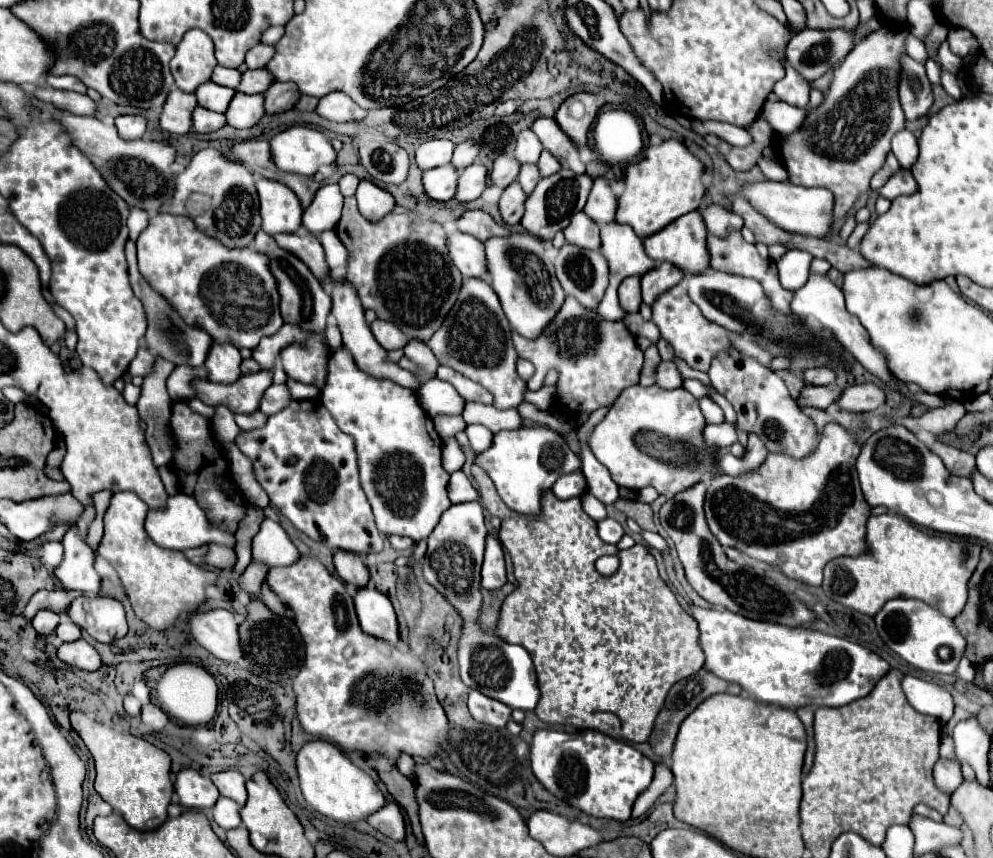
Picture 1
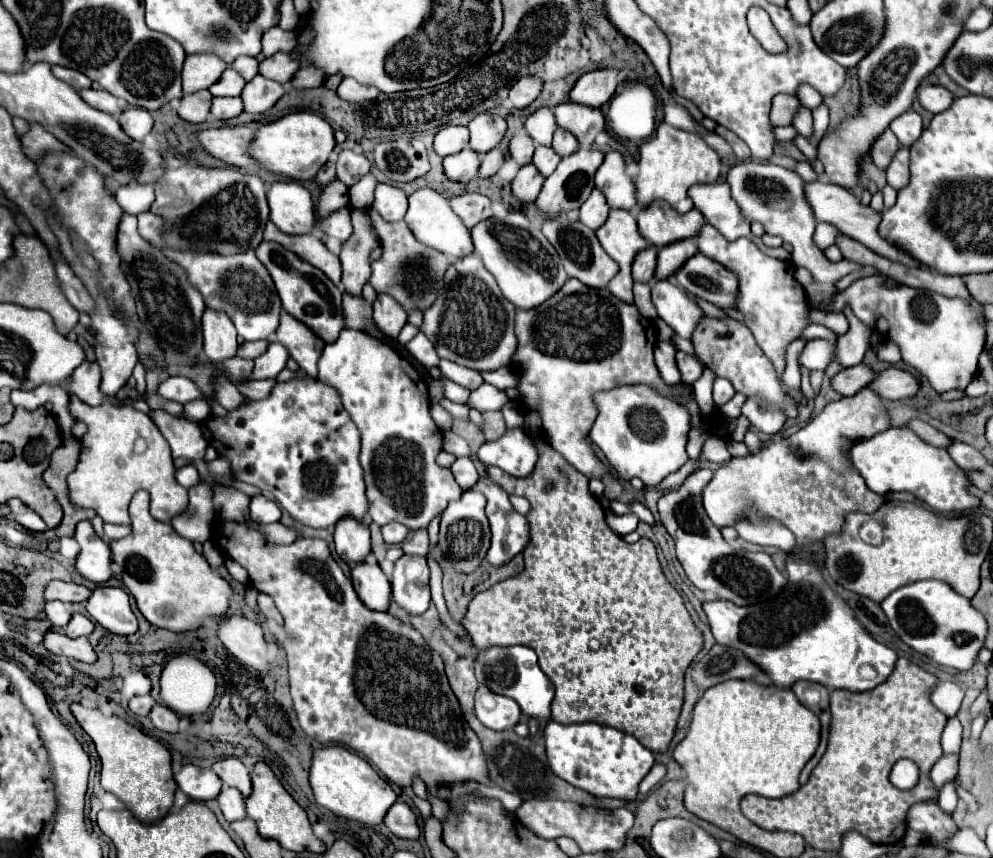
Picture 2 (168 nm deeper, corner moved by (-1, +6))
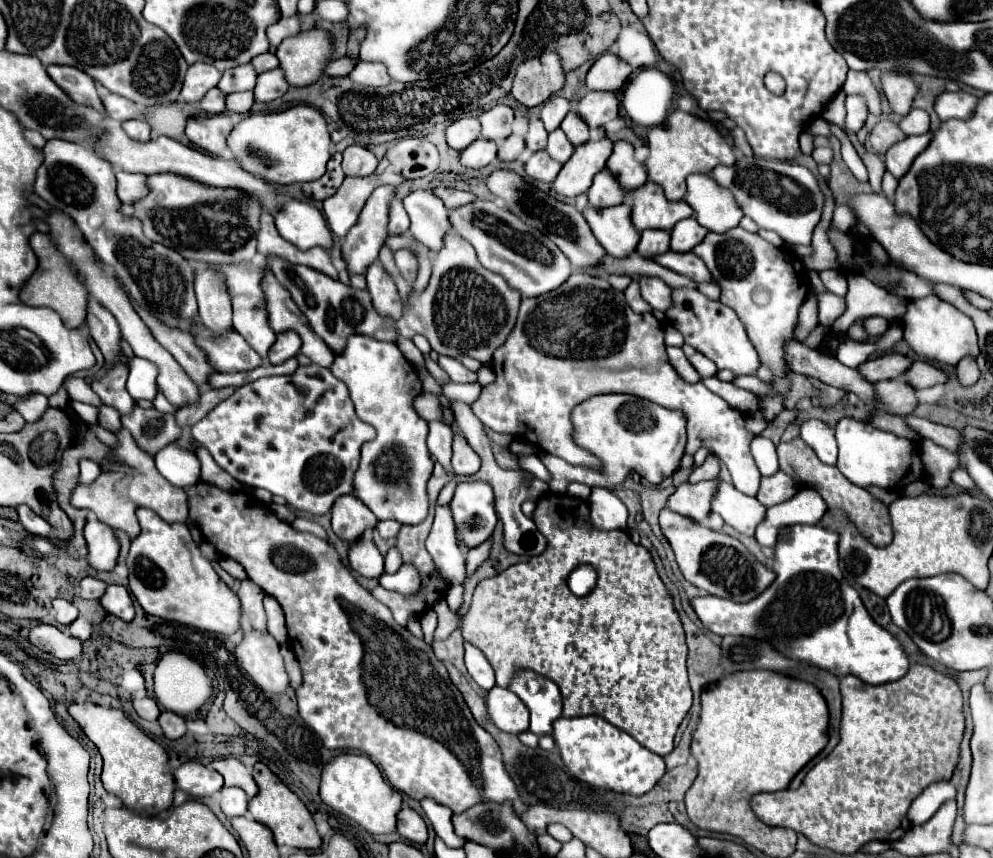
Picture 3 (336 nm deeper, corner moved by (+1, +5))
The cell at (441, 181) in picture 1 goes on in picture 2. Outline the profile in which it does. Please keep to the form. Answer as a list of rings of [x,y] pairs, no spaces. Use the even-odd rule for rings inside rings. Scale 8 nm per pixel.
[[[465,148],[459,154],[447,156],[443,160],[443,168],[445,168],[445,174],[451,180],[455,180],[455,182],[469,182],[471,178],[477,178],[479,162],[481,162],[481,154],[475,154],[475,150]]]

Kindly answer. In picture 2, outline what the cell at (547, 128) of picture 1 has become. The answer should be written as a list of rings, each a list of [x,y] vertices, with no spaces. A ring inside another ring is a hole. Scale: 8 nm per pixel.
[[[565,102],[555,108],[555,116],[557,126],[573,132],[581,144],[593,144],[595,136],[605,128],[605,116],[601,108]]]

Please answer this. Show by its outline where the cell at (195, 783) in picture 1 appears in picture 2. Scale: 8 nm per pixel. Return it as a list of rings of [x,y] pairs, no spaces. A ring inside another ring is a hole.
[[[185,764],[177,774],[175,774],[177,786],[191,798],[191,800],[211,800],[217,798],[221,792],[221,778],[207,768],[199,768],[193,764]]]

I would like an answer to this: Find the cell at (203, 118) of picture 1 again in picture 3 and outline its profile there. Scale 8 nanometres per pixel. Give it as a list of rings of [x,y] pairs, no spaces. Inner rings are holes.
[[[245,91],[245,93],[231,93],[225,97],[225,105],[227,105],[227,111],[231,113],[249,113],[251,105],[253,105],[253,93],[251,91]]]

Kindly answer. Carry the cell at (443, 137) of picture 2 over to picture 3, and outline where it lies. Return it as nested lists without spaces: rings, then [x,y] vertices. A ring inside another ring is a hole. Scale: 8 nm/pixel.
[[[465,117],[465,119],[457,119],[455,123],[451,123],[447,127],[445,139],[447,139],[447,145],[451,149],[461,151],[479,137],[479,131],[481,131],[481,125],[477,123],[477,119],[475,117]]]

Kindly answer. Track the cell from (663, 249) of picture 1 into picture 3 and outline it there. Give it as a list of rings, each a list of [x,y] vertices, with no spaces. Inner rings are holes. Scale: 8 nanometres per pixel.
[[[645,183],[633,195],[633,225],[637,231],[663,229],[671,231],[677,221],[693,215],[693,209],[685,201],[671,203],[665,199],[661,187],[655,183]]]

